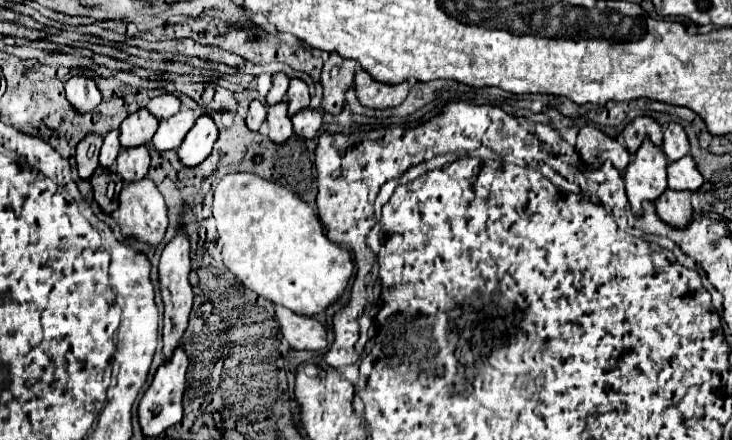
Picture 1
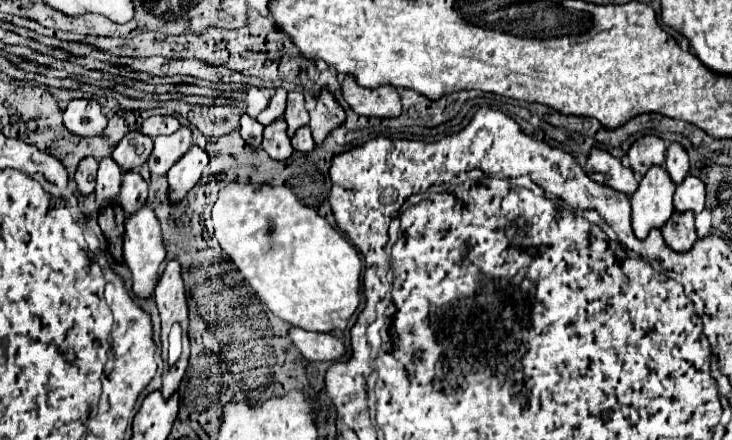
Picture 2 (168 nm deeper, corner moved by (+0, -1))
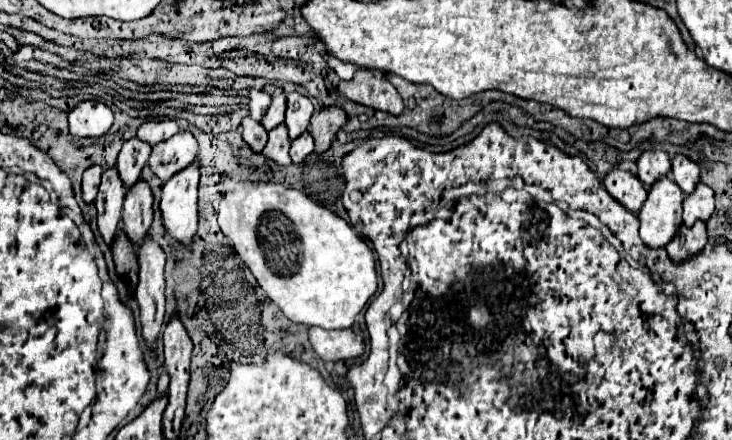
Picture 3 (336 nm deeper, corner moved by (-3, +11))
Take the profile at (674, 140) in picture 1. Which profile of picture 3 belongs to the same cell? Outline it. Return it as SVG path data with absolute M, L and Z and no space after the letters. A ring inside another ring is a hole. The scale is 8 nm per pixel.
M676 154L672 158L672 178L674 182L682 188L684 194L690 194L696 186L696 182L700 180L700 170L698 170L698 164L692 162L688 156L684 154Z

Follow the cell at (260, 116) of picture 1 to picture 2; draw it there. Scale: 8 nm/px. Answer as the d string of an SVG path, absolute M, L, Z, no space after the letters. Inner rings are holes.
M245 114L245 116L241 118L239 134L241 134L241 138L243 138L249 146L259 148L259 146L261 146L261 140L263 140L263 126L261 126L257 120L253 120L253 118L249 118L249 116Z

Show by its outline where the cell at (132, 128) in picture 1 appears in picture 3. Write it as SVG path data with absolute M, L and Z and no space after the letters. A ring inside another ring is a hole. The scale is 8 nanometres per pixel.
M130 138L124 142L120 154L118 154L118 174L124 180L124 186L130 188L138 178L140 178L140 170L146 164L148 156L152 152L152 146L140 138Z

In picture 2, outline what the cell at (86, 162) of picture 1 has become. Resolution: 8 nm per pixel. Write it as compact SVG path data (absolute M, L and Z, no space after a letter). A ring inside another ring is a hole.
M85 158L81 160L79 168L77 168L77 174L75 174L75 182L77 182L77 188L83 196L91 194L93 192L93 184L95 184L95 176L97 176L97 160L95 158Z

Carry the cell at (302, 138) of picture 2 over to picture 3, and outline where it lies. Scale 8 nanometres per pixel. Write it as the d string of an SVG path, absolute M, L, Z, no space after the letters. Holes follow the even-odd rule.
M304 132L300 134L296 140L292 140L292 148L290 148L290 156L292 156L292 162L304 162L304 158L314 150L314 140L312 140L312 134L310 132Z

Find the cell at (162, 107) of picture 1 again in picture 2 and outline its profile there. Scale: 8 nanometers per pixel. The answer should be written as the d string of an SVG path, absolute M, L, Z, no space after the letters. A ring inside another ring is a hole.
M151 116L151 118L147 118L147 120L141 124L139 130L141 130L145 136L155 138L155 136L169 136L169 134L173 134L177 128L179 128L179 122L177 122L177 118L173 118L173 116Z

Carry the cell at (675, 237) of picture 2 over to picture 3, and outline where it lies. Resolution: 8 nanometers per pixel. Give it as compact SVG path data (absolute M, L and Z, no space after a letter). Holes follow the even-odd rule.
M698 220L694 226L680 226L674 240L670 240L670 244L666 244L666 252L670 258L674 258L674 262L686 260L686 256L694 256L696 250L702 250L704 244L708 242L706 236L706 224L702 220Z

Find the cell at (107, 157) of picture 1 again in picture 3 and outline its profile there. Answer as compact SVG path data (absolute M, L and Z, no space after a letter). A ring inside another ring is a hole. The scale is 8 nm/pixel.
M116 166L102 172L102 184L96 196L96 210L98 210L98 228L100 234L108 244L112 244L116 232L120 230L120 214L124 202L124 182L120 180Z

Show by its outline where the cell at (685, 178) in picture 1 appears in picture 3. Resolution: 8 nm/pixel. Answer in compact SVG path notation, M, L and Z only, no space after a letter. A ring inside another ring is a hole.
M704 182L696 184L694 192L690 196L684 198L682 202L684 206L684 224L692 226L696 220L708 220L710 214L714 212L714 192L710 186L706 186Z

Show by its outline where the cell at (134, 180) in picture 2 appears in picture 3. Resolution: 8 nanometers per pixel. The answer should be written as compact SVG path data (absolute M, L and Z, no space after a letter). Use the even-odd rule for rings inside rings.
M140 178L126 192L122 230L134 244L138 244L146 236L150 224L152 224L152 190L148 182Z

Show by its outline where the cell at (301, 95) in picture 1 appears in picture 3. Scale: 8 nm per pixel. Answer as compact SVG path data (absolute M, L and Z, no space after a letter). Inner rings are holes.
M300 92L288 94L288 110L286 110L286 126L290 132L290 138L300 136L310 122L310 116L314 112L314 106L308 96L302 96Z

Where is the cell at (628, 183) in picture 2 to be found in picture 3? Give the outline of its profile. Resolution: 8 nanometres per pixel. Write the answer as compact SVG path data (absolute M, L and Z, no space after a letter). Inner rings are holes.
M612 168L606 176L604 176L604 188L620 202L624 202L624 206L632 212L640 210L640 204L644 202L646 196L646 188L640 182L638 176L634 176L628 170L620 170L620 168Z

